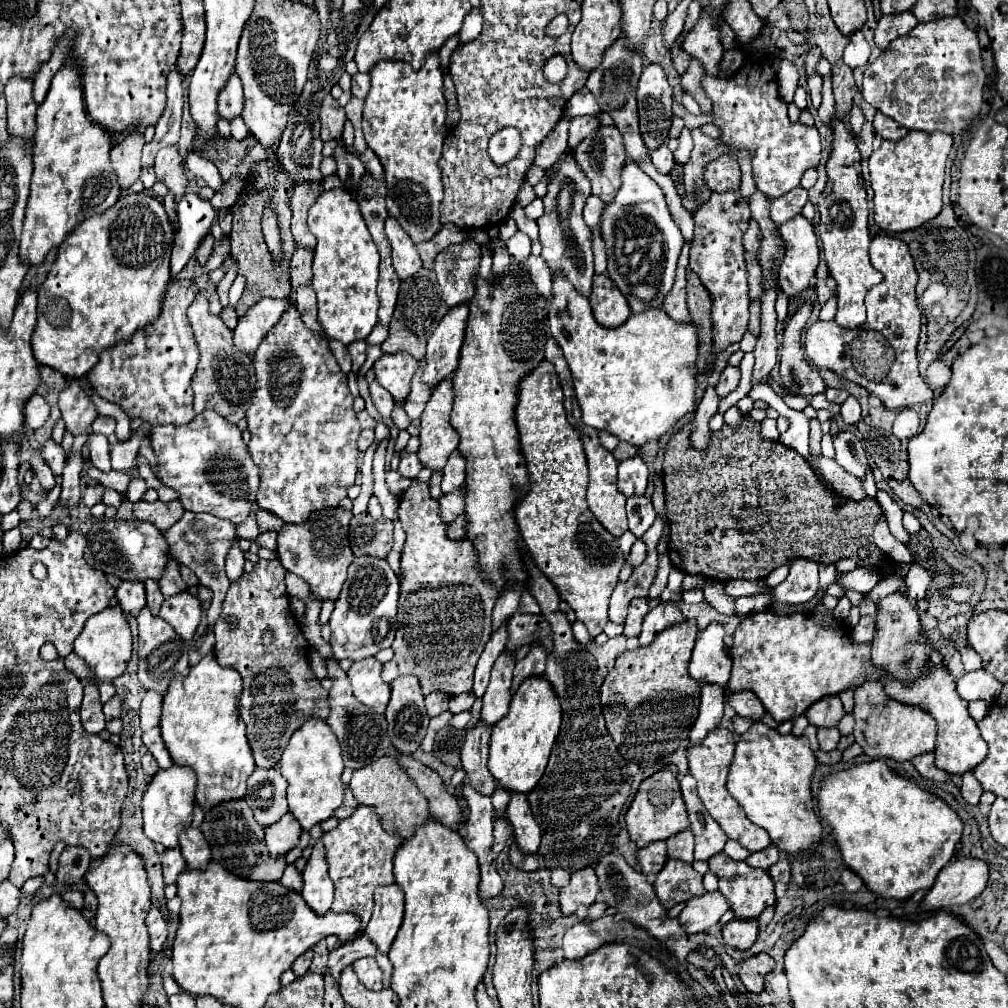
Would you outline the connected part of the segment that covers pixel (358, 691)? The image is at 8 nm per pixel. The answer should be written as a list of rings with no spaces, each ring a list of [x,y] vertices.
[[[363,658],[351,664],[349,680],[353,684],[355,698],[373,708],[375,712],[383,714],[387,700],[389,700],[389,686],[381,680],[381,662],[377,658]]]

